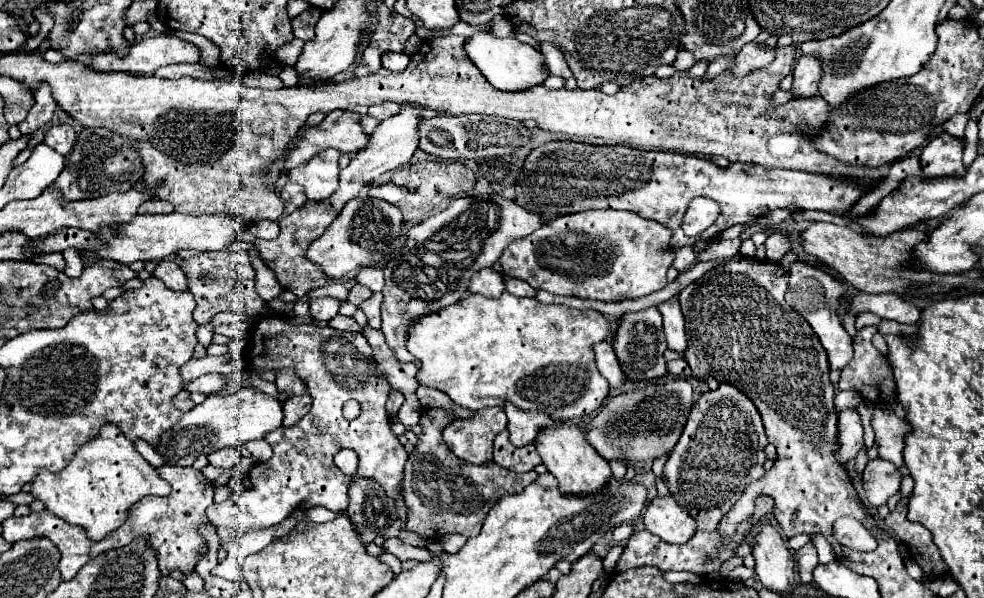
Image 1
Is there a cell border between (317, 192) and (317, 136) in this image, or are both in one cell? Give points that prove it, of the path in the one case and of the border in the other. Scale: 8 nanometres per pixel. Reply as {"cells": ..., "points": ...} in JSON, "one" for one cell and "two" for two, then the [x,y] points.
{"cells":"two","points":[[285,172],[295,166],[307,163],[313,156],[320,154],[323,150],[335,149],[341,153]]}

